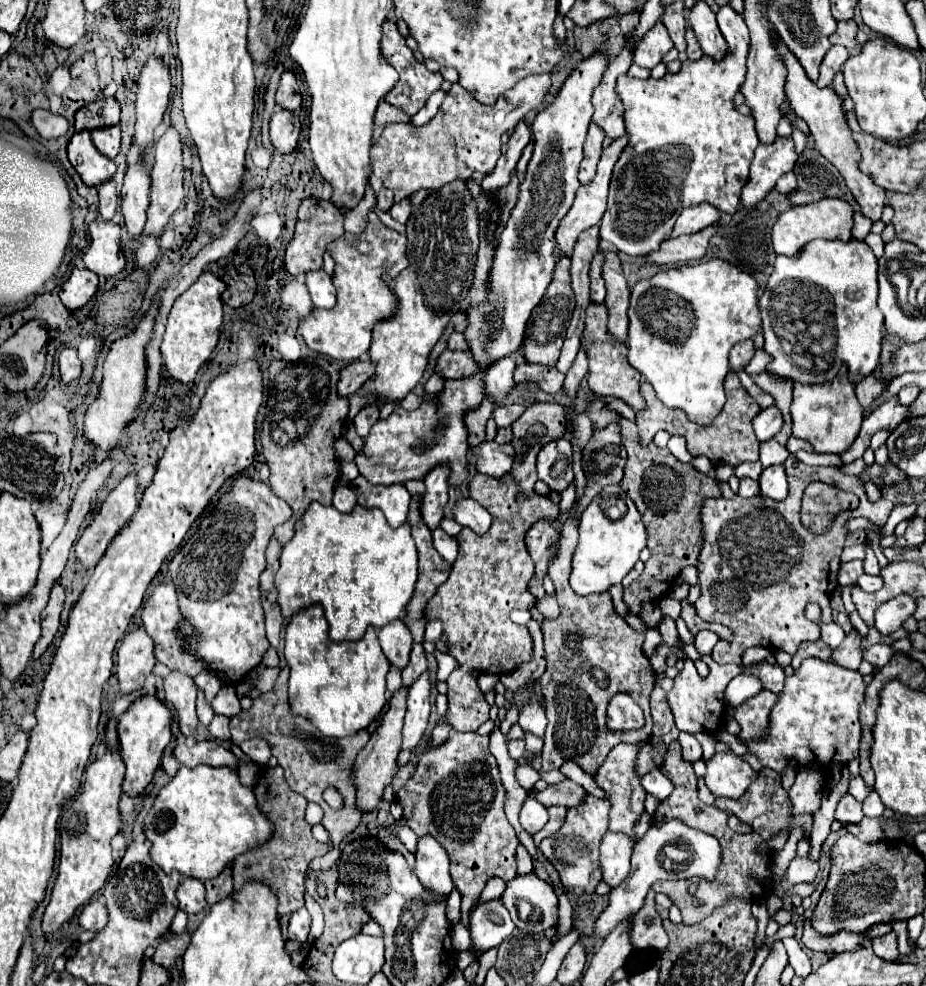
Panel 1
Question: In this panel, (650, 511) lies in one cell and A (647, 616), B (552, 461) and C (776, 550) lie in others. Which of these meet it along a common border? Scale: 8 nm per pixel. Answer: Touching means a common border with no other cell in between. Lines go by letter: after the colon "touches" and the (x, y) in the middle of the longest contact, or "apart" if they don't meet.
A: touches (645, 603)
B: apart
C: touches (702, 525)

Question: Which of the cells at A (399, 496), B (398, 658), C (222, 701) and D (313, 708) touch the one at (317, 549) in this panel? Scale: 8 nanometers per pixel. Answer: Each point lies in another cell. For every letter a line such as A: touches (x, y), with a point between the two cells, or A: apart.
A: touches (382, 513)
B: touches (389, 623)
C: apart
D: touches (328, 626)

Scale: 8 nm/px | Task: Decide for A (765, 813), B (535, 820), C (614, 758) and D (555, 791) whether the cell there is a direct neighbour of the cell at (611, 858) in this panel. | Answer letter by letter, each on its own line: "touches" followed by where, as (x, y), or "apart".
A: apart
B: apart
C: touches (623, 834)
D: apart

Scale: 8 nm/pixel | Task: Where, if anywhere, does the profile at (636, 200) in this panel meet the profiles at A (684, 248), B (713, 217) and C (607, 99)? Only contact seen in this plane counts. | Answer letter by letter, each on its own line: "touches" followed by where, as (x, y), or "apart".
A: touches (659, 246)
B: touches (693, 206)
C: touches (621, 101)

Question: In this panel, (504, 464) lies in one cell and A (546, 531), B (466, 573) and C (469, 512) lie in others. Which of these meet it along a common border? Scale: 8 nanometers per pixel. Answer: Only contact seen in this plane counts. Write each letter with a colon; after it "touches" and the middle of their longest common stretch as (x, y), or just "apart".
A: apart
B: touches (505, 473)
C: apart

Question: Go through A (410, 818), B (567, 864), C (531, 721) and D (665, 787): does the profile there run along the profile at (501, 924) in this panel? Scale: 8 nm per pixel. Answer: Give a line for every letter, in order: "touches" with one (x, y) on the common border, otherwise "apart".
A: touches (469, 919)
B: apart
C: apart
D: apart

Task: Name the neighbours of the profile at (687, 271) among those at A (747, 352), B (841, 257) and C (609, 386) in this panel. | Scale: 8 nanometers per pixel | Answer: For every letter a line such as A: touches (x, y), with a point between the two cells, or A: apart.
A: touches (732, 348)
B: touches (759, 312)
C: touches (630, 363)

